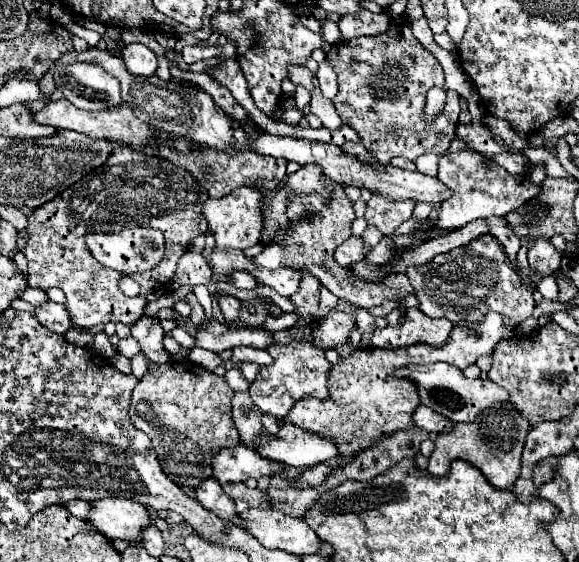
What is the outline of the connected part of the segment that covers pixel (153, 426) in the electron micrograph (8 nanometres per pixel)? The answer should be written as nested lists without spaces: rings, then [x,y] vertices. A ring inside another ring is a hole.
[[[188,360],[184,362],[166,362],[166,364],[154,364],[148,362],[148,372],[140,378],[132,392],[130,402],[130,420],[132,424],[142,430],[150,440],[158,454],[162,470],[166,470],[166,476],[174,478],[174,482],[180,488],[196,488],[202,480],[210,478],[210,460],[218,448],[230,448],[238,444],[238,430],[232,420],[232,388],[222,376],[212,374],[210,370],[192,364]]]

